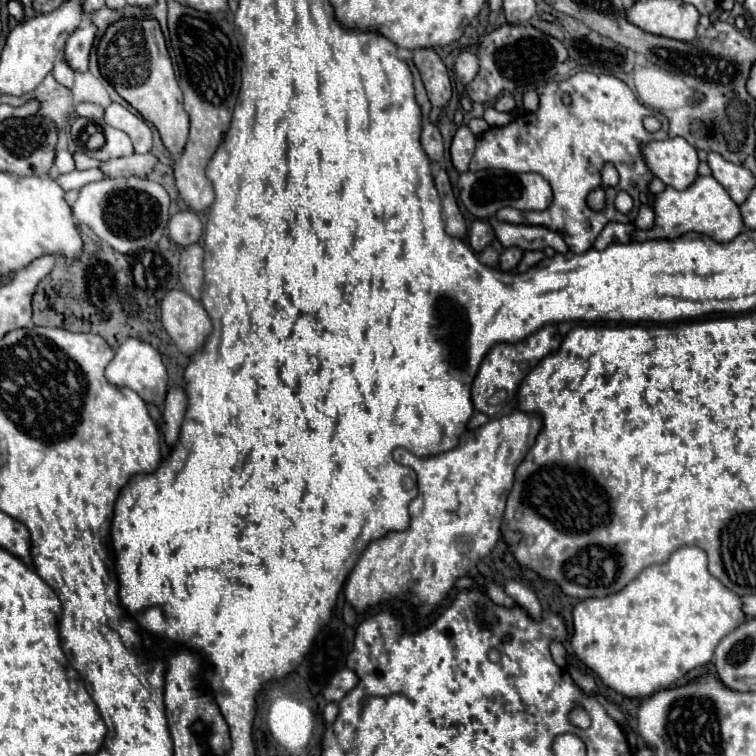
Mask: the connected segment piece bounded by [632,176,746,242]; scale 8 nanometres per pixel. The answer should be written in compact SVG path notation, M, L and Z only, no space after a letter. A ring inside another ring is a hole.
M698 176L696 182L682 192L678 192L674 188L666 188L654 200L654 212L656 212L656 226L648 231L636 230L632 234L632 241L644 242L650 238L676 238L686 232L700 232L716 242L732 242L740 232L746 230L740 208L728 196L728 192L722 188L722 184L716 182L712 176Z

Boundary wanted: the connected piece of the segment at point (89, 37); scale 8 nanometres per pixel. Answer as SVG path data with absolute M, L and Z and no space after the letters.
M86 22L68 36L64 46L64 60L72 70L76 72L88 70L88 54L94 42L94 34L96 34L96 26Z

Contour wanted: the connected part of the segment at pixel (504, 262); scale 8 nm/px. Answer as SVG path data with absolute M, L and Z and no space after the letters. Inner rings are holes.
M508 248L508 250L504 250L504 252L500 254L500 264L498 264L498 268L504 270L504 272L514 270L516 264L520 262L522 254L524 254L524 252L522 252L520 248Z

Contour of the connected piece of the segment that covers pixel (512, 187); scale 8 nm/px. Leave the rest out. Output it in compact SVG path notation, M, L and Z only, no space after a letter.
M506 170L464 172L458 178L458 190L460 190L462 204L476 218L494 216L504 206L512 206L512 208L528 212L528 210L546 210L552 204L552 188L536 172L524 172L524 174L514 174Z

